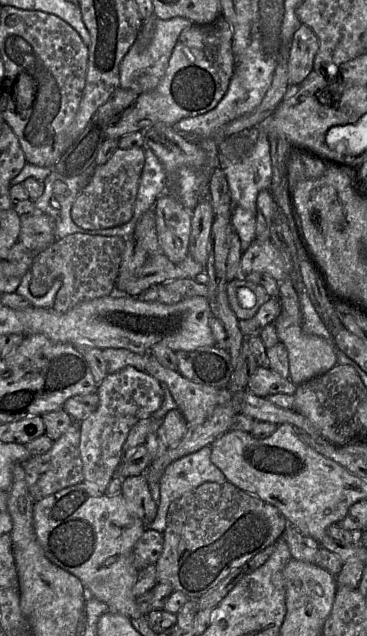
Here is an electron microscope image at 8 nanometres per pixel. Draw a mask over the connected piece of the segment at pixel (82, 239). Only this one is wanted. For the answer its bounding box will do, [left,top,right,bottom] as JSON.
[30,234,127,313]

